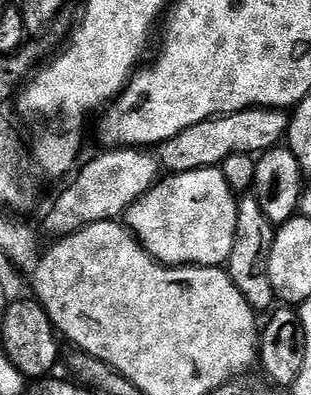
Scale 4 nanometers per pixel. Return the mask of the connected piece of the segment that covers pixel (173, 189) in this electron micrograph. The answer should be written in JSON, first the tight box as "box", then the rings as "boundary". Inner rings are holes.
{"box":[123,167,237,268],"boundary":[[[220,167],[178,172],[158,179],[127,209],[123,223],[160,264],[220,268],[235,246],[237,201]]]}

